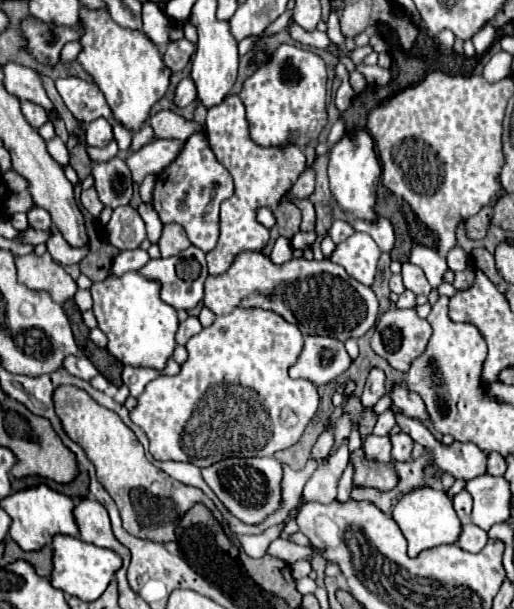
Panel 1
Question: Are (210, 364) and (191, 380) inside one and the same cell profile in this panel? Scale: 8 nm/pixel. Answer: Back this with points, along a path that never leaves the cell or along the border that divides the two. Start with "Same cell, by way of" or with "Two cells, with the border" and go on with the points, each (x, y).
Same cell, by way of (196, 368)

